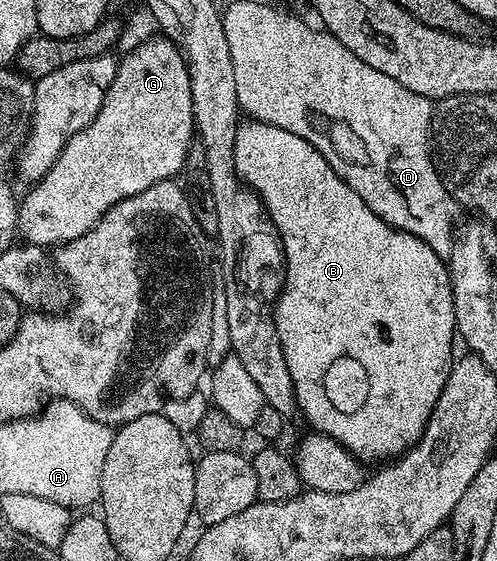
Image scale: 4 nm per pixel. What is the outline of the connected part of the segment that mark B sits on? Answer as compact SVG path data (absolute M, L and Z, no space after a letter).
M244 121L240 125L235 141L235 167L240 179L263 201L263 209L278 230L279 241L283 243L283 256L287 260L287 276L283 280L283 291L279 294L279 301L275 308L275 331L281 340L281 352L285 356L289 376L293 380L298 413L300 415L303 413L307 417L312 431L339 442L344 449L360 460L368 460L367 458L395 460L406 454L422 437L433 408L445 388L447 377L451 375L453 365L451 345L457 342L457 331L448 267L420 239L382 222L378 215L364 205L362 198L337 176L337 172L333 172L325 156L321 156L317 148L313 148L313 144L309 144L293 132L285 132L285 128L270 126L268 122Z

